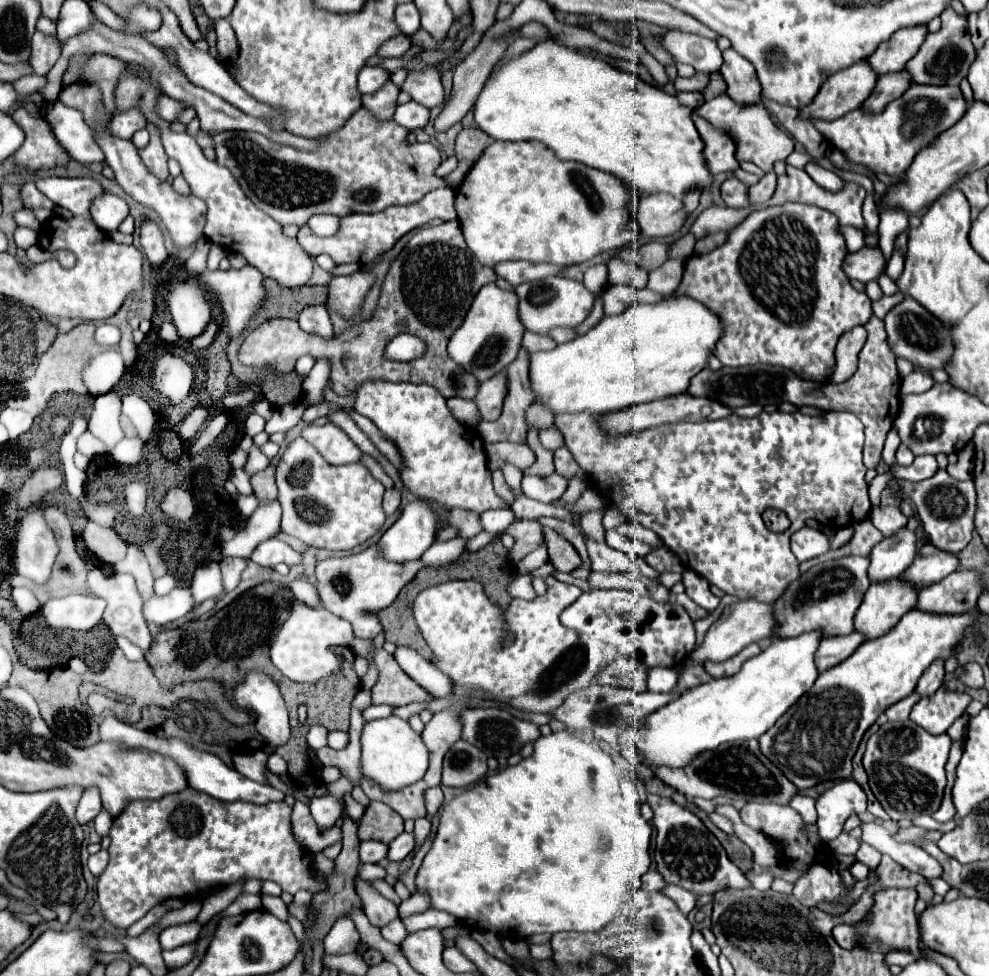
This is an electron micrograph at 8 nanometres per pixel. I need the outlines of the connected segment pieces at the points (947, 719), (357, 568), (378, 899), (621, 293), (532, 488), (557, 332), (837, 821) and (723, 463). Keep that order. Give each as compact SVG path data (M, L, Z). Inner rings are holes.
M942 685L934 697L920 699L910 713L910 719L928 733L946 733L946 729L962 717L972 697L966 691L954 691Z
M376 545L368 547L358 555L342 559L326 559L316 565L316 587L320 603L326 611L350 621L356 637L374 639L382 631L382 625L374 613L388 607L396 599L400 589L408 585L420 569L424 569L422 561L392 563L384 559L384 555L378 551Z
M358 879L356 883L356 893L362 899L362 909L368 915L370 923L376 927L384 927L388 925L392 919L398 917L398 907L388 901L386 897L382 897L368 881Z
M610 285L600 297L602 297L602 303L606 303L606 315L618 315L636 301L654 303L654 301L662 299L664 295L654 293L650 289L636 291L636 289L628 287L628 285Z
M552 473L548 477L528 475L522 479L522 491L540 503L554 503L564 495L566 487L568 487L568 481L558 473Z
M552 329L548 331L548 337L552 337L556 343L564 343L564 341L570 341L576 337L576 331L574 329Z
M842 779L818 797L816 811L818 835L832 841L842 833L844 819L866 811L866 793L854 779Z
M762 411L760 415L752 417L752 419L740 419L738 415L730 415L728 419L718 419L718 421L700 421L700 423L670 423L670 425L660 425L660 427L650 427L644 431L630 431L628 435L620 435L620 439L604 439L604 435L600 435L600 417L602 415L556 415L556 427L562 431L566 447L570 449L570 453L574 455L576 463L580 465L580 469L588 475L588 485L592 489L596 489L598 493L602 493L604 497L608 497L612 501L614 507L620 509L620 513L626 515L626 519L652 529L662 543L676 553L684 567L690 571L696 571L698 575L702 575L704 579L708 579L712 585L720 587L724 593L734 595L738 599L760 599L766 603L776 601L786 589L788 585L800 577L800 569L798 569L798 561L790 551L790 535L794 531L798 531L800 527L804 527L806 519L816 519L818 523L826 525L826 527L846 527L846 525L854 525L862 519L866 519L870 515L870 497L868 497L868 483L864 479L866 475L866 467L862 463L862 445L864 445L864 425L860 423L860 419L856 419L856 415L846 413L846 411L830 411L826 413L822 419L820 417L810 417L804 413L766 413ZM766 509L780 509L788 515L790 519L790 529L784 533L772 533L766 529L764 521L762 521L762 513Z

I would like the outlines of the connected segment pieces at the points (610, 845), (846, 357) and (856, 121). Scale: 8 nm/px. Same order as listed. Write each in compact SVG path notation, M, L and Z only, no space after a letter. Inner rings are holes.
M556 731L556 733L550 733L550 735L546 735L546 737L540 737L540 739L534 743L534 755L532 755L532 757L528 757L528 759L524 759L524 761L520 761L520 763L518 763L518 765L514 765L514 767L506 767L504 771L498 771L498 773L494 773L494 775L490 775L490 777L482 779L480 783L476 783L474 787L470 787L468 791L464 791L462 795L454 797L454 799L444 807L444 811L442 811L442 815L440 815L438 835L436 835L436 839L434 839L434 843L432 843L432 849L430 849L430 851L428 851L428 855L424 857L422 867L418 869L418 875L416 875L416 887L418 887L418 889L424 889L424 891L430 895L430 899L432 899L432 907L442 909L442 911L448 911L448 913L452 913L454 917L458 917L460 921L464 921L464 923L468 923L468 925L474 925L474 923L476 923L480 929L488 929L488 931L494 931L494 933L504 935L504 937L526 939L526 937L536 935L536 933L550 933L550 935L554 935L554 933L560 933L560 931L578 931L578 933L584 933L584 931L600 931L600 929L604 929L604 927L614 919L614 915L618 913L618 907L622 908L620 910L624 911L623 907L626 907L626 904L625 906L620 906L624 893L626 893L626 891L630 893L630 896L627 893L626 899L626 903L630 903L635 893L631 893L630 891L632 891L632 889L634 889L634 891L636 891L636 889L640 889L640 885L642 885L642 875L650 869L650 863L652 863L650 853L648 853L652 831L654 831L652 823L650 823L650 821L646 821L646 819L642 817L642 813L640 813L640 799L638 799L638 793L636 793L636 791L632 791L632 797L628 797L628 799L624 797L624 793L622 793L622 789L620 789L620 783L618 783L618 771L616 771L616 767L614 767L614 761L610 759L610 755L602 755L602 753L600 753L600 747L596 745L596 741L594 741L594 739L590 741L588 733L584 733L584 731Z
M856 327L840 337L836 347L836 367L828 377L832 383L842 383L856 371L858 353L864 347L864 343L866 343L864 327Z
M914 83L902 97L894 99L880 113L866 113L864 109L856 109L834 121L814 119L814 127L822 133L822 137L844 153L850 163L864 165L876 173L886 175L904 175L912 165L914 155L936 141L940 133L948 127L956 125L966 113L968 105L962 97L960 87L956 85L918 85Z

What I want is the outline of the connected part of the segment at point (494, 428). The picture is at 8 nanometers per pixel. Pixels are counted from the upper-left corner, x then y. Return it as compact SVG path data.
M520 349L516 361L506 367L508 395L504 399L504 411L498 421L482 421L478 433L484 443L526 443L526 409L532 405L532 389L528 377L528 353Z

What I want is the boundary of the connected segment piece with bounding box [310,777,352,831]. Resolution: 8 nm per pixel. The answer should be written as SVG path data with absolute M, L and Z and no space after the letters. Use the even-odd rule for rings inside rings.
M340 777L336 783L326 785L328 795L316 797L310 803L310 811L314 821L318 823L320 831L326 831L336 825L336 821L342 817L342 805L344 805L344 793L352 791L352 783L346 777Z

